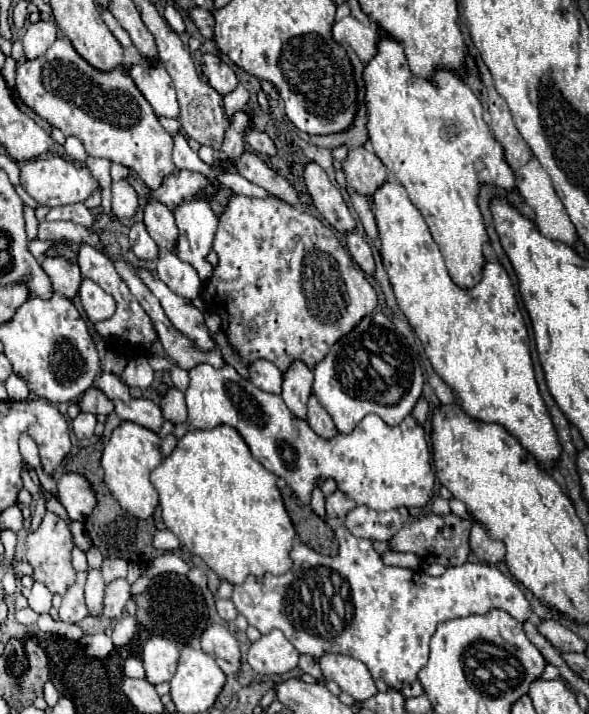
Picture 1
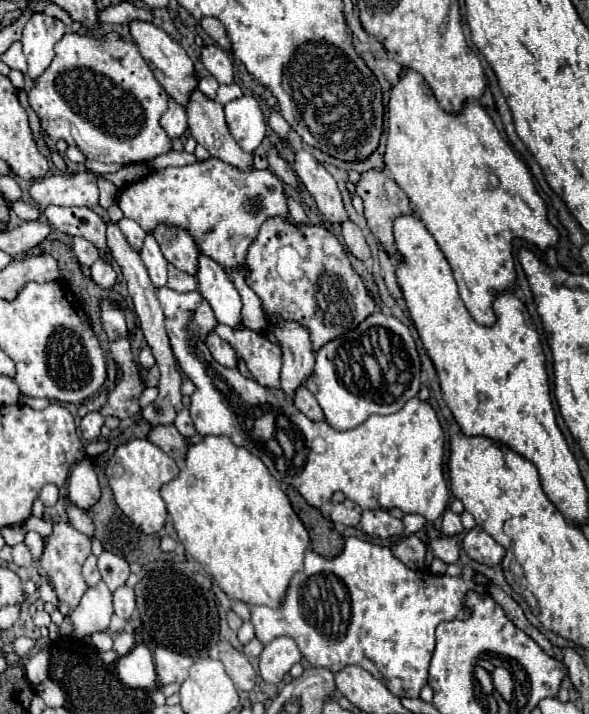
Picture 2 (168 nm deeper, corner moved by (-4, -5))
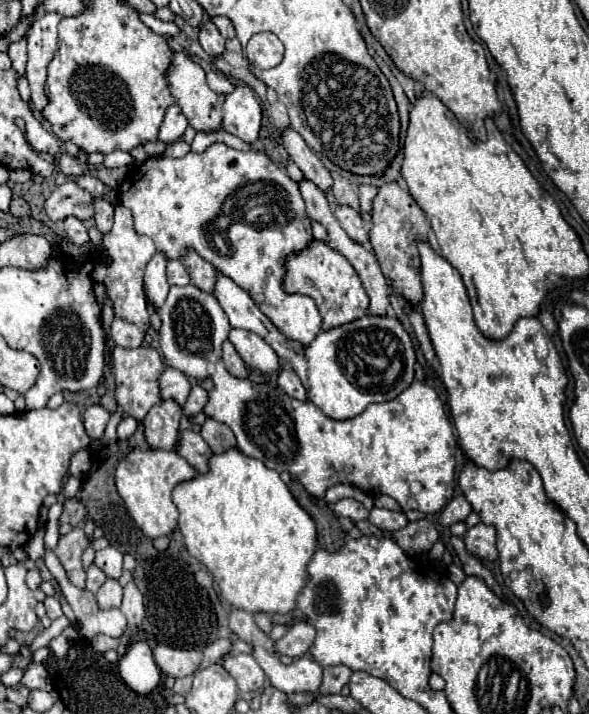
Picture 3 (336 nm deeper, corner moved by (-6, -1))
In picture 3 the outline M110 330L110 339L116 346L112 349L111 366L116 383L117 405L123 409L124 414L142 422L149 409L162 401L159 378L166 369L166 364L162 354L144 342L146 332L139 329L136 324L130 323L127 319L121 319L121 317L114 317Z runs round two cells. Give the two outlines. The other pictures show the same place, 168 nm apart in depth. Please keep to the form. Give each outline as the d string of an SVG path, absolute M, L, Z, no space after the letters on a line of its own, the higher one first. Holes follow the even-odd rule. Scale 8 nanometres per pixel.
M114 317L110 330L110 339L114 341L115 346L136 348L145 343L146 332L139 329L136 324L127 321L127 319Z
M146 343L136 348L116 346L111 353L111 366L116 383L115 399L118 407L123 409L124 414L142 422L149 409L162 398L159 390L159 378L166 369L162 354Z

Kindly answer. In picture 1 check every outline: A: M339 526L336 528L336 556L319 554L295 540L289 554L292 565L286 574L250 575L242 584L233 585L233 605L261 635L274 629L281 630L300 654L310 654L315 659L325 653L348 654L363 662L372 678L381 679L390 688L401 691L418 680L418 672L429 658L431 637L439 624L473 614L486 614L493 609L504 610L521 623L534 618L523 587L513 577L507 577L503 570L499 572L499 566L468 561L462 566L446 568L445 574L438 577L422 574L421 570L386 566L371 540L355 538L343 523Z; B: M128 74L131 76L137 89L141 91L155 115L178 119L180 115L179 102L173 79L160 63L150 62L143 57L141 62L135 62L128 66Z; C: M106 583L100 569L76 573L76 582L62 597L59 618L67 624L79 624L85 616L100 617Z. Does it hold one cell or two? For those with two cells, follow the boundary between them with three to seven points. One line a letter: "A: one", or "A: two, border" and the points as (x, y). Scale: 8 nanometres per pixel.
A: one
B: one
C: two, border (86, 572), (83, 594), (88, 614)

